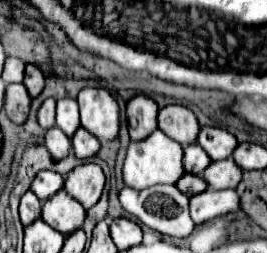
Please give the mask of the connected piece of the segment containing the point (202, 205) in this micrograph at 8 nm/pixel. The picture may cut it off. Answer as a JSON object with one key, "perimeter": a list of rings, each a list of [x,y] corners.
{"perimeter":[[[211,190],[193,196],[189,200],[189,212],[195,224],[209,222],[217,216],[225,216],[239,208],[239,196],[235,190]]]}

